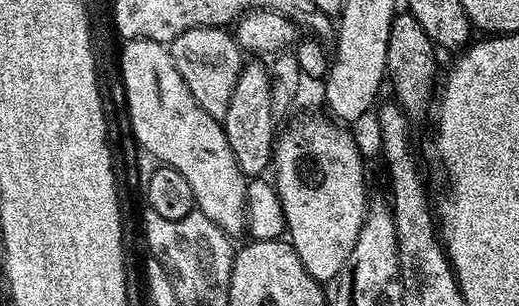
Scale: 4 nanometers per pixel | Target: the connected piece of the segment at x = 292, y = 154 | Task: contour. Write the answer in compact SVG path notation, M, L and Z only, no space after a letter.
M326 115L293 121L277 134L274 142L272 184L278 190L288 240L300 263L304 263L312 279L329 283L348 263L366 218L366 165L357 139L345 124Z

